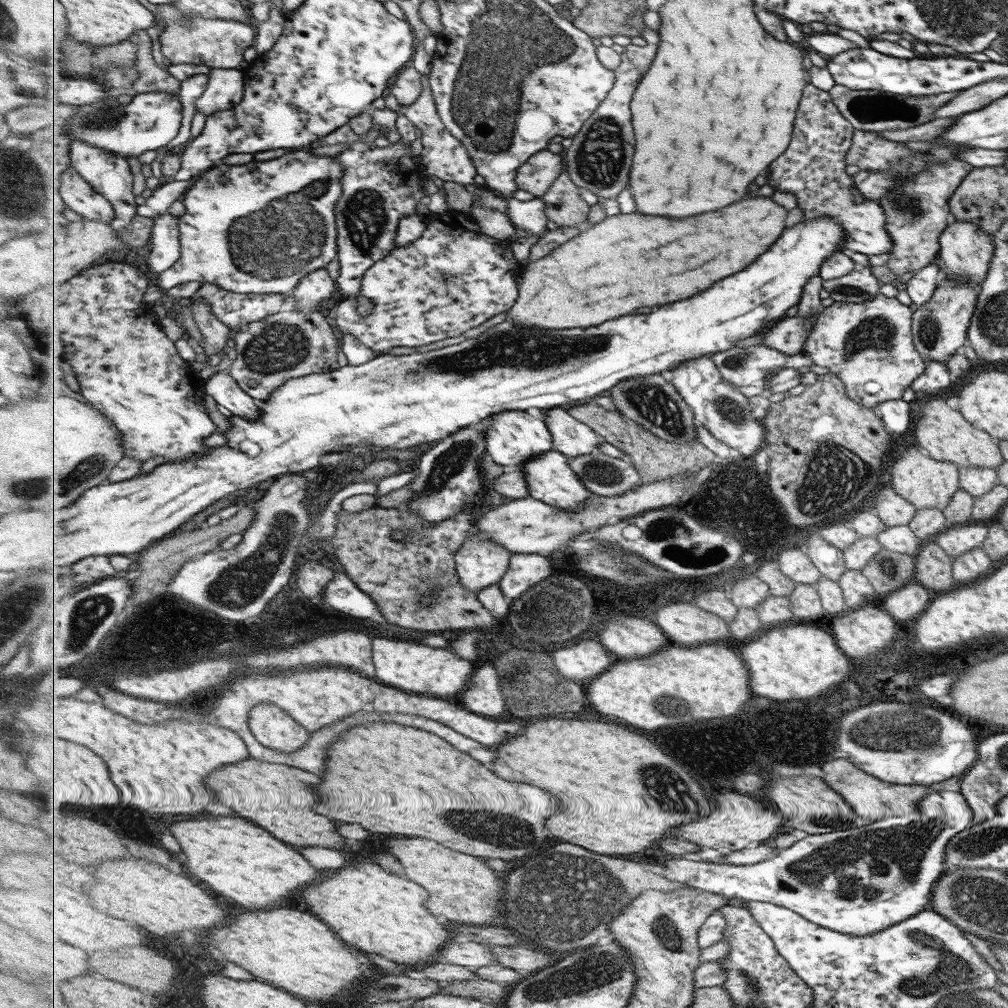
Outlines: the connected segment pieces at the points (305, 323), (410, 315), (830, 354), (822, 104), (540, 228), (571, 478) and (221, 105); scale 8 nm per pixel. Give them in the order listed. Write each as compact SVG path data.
M290 311L272 314L271 317L263 321L251 322L247 330L236 331L234 346L235 362L230 371L234 378L239 380L242 389L257 400L268 402L272 394L279 390L281 386L287 384L295 378L310 376L311 374L327 373L328 371L338 370L338 345L336 341L338 334L334 334L334 328L330 326L328 318L320 311Z
M432 212L425 219L427 228L419 239L405 247L396 247L386 258L368 269L359 295L374 302L373 312L362 317L358 312L358 297L347 298L337 308L337 324L342 333L356 335L380 354L398 346L426 346L454 336L467 335L496 314L514 308L519 299L521 287L518 277L523 276L523 264L514 257L512 240L500 240L484 234L480 224L467 212Z
M882 293L861 303L834 301L832 305L820 311L805 353L811 357L813 364L828 368L830 373L842 379L847 394L856 403L875 409L880 402L902 399L912 381L924 372L926 363L913 343L912 315L909 306L900 303L896 297L889 298Z
M814 85L807 86L803 94L799 116L796 121L795 137L786 154L772 166L770 178L778 191L794 193L805 220L829 216L845 232L844 250L852 250L870 256L888 254L892 250L892 239L886 232L882 207L872 199L862 198L856 190L853 176L846 174L846 152L855 134L851 122L844 118L835 105L829 91Z
M512 197L510 201L510 216L516 228L520 230L519 235L538 235L546 232L550 219L547 213L549 204L546 200L537 197L536 200L520 202Z
M551 450L548 454L532 458L523 471L527 474L530 487L530 496L547 502L548 504L559 506L569 511L577 511L583 507L588 499L591 499L595 493L592 492L579 474L571 466L571 459L563 452Z
M215 68L210 72L208 90L198 101L198 110L206 116L236 108L247 92L247 78L241 69Z

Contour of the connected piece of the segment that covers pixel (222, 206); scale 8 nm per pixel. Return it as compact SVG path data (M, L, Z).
M311 147L292 151L290 154L286 154L284 158L270 160L270 162L253 160L245 165L230 165L221 161L214 168L207 171L201 179L198 179L182 199L187 206L186 214L180 217L183 255L172 268L169 268L158 276L158 286L162 290L167 291L170 288L176 288L178 284L186 284L186 282L209 282L210 284L216 284L224 287L226 290L240 294L294 294L304 277L307 277L311 272L328 268L330 262L334 262L339 256L339 223L337 222L336 207L338 201L342 200L345 196L344 175L345 166L337 159L337 156L326 157L324 155L314 155Z

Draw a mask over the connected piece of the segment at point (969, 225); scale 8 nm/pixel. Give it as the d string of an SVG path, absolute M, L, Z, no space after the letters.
M952 219L951 223L940 233L939 245L941 247L938 256L944 260L945 278L950 277L955 281L979 285L984 282L995 249L993 237L988 231L982 230L975 221Z

